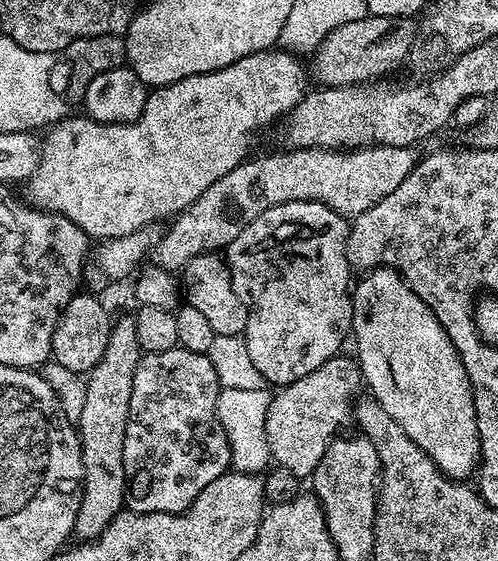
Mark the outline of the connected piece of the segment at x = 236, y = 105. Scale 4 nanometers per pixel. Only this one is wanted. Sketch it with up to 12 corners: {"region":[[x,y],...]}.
{"region":[[279,47],[65,116],[27,200],[125,237],[234,171],[306,92]]}

